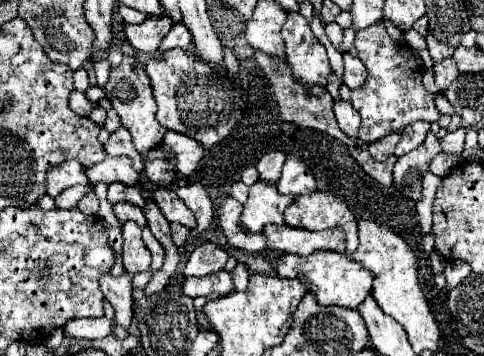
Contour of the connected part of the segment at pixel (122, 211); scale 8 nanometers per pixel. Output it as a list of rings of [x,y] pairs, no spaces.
[[[121,203],[121,205],[113,205],[113,211],[115,211],[115,215],[117,215],[117,219],[119,219],[119,223],[125,223],[125,221],[135,221],[139,227],[145,227],[145,223],[147,223],[147,219],[145,219],[145,215],[143,215],[143,211],[137,207],[137,205],[133,205],[133,203]]]

